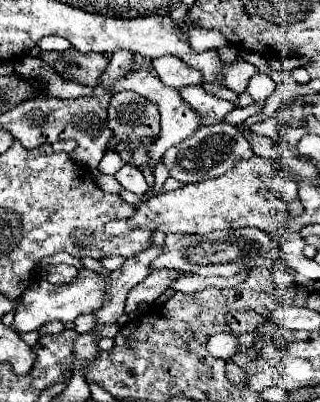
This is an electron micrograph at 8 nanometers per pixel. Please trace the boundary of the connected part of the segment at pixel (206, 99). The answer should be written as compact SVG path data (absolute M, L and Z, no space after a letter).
M201 85L183 87L183 89L179 89L179 95L181 95L183 103L197 113L201 125L221 123L221 121L225 119L225 115L235 109L233 103L213 97L213 95L207 93Z

